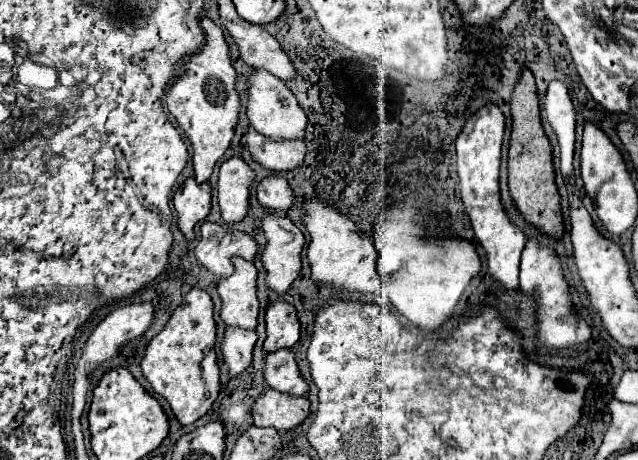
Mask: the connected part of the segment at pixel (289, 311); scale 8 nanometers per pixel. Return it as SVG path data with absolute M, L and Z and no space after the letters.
M276 300L268 304L266 326L268 326L264 342L266 352L292 348L300 338L300 322L296 316L296 308L286 300Z

